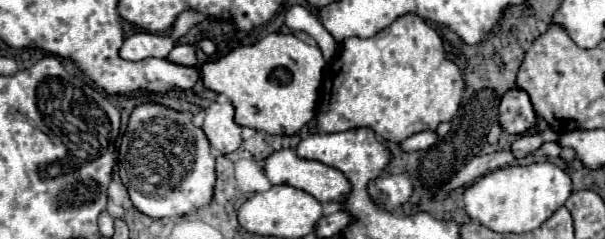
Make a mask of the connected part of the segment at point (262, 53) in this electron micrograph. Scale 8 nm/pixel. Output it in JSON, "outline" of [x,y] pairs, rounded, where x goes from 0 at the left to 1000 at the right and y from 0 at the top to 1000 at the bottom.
{"outline":[[[445,142],[418,192],[395,192],[375,234],[342,259],[336,343],[345,377],[372,393],[385,427],[395,527],[484,569],[521,494],[536,285],[537,251],[524,192],[511,192],[484,142]]]}

